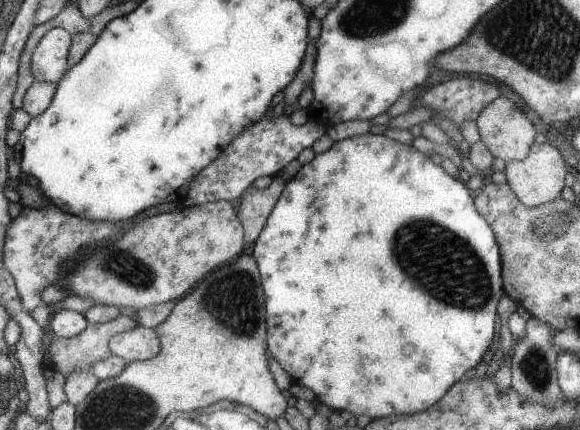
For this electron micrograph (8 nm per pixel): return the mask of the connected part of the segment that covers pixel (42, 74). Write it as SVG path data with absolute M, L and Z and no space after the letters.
M65 28L52 29L38 46L34 55L33 71L38 81L60 84L70 72L70 54L74 46L74 35Z

